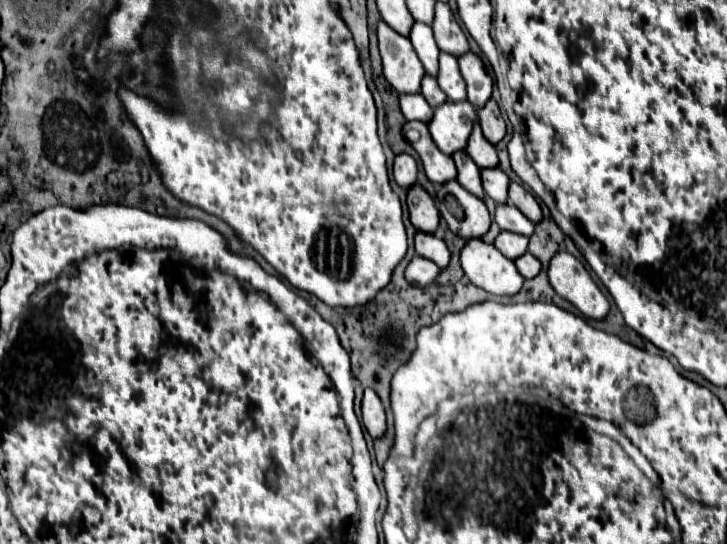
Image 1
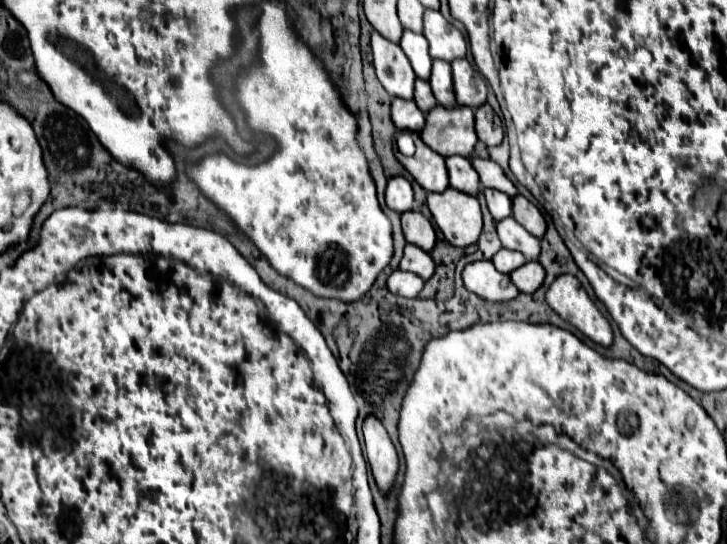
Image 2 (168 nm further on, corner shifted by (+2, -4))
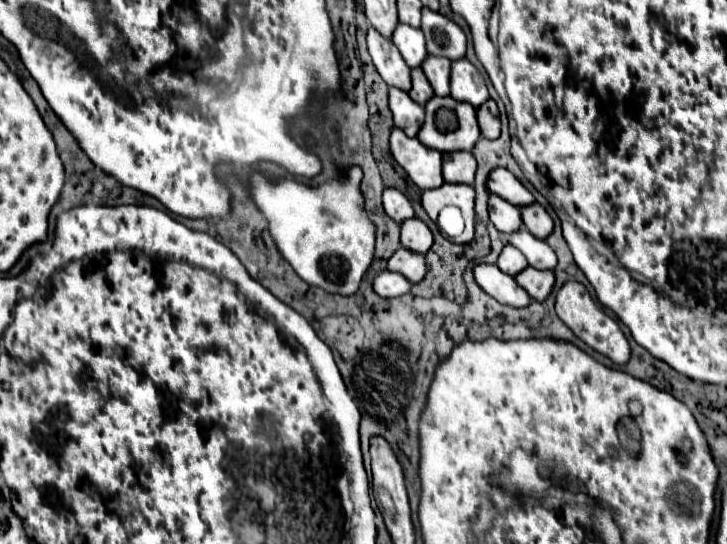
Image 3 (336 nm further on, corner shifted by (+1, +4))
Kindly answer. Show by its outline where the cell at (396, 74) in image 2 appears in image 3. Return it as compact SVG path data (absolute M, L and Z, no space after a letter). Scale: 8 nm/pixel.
M374 27L368 29L368 51L380 77L390 87L398 87L402 91L408 91L412 87L410 67L402 59L398 47L392 43L392 39L380 35Z

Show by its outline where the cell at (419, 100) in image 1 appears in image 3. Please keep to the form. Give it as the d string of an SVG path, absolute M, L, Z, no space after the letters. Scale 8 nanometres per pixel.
M390 87L390 111L394 115L394 125L400 127L406 135L416 137L424 123L424 107L412 101L406 91Z

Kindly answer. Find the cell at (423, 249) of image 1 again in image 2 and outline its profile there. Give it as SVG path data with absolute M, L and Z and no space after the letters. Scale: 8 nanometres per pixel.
M405 245L405 253L403 253L403 259L399 263L399 269L415 273L423 281L427 281L435 271L435 263L427 251L423 251L415 245Z

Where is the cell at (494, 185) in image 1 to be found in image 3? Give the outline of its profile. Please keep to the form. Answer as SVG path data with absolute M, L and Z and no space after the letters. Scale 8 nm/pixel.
M494 193L488 199L488 211L490 211L490 219L496 225L496 229L506 235L510 235L514 229L522 227L520 209L516 205L510 205L506 199L496 197Z

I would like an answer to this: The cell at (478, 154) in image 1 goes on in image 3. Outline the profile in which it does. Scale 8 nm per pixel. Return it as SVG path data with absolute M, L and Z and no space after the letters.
M498 167L498 169L490 171L488 189L492 193L500 195L502 199L510 201L512 205L518 205L518 207L524 207L524 205L534 203L532 193L508 169L504 169L504 167Z

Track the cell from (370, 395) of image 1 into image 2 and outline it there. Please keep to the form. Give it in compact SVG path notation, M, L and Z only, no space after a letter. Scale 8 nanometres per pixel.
M373 415L363 423L365 435L365 461L371 467L373 479L383 495L389 495L393 489L397 471L399 471L399 457L397 451L385 431L385 427Z

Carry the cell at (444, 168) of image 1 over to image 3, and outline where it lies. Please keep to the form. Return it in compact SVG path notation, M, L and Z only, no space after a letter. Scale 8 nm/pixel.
M394 127L390 133L390 151L392 157L408 177L424 191L436 189L444 183L442 177L442 153L422 145L416 137L408 137L402 129Z

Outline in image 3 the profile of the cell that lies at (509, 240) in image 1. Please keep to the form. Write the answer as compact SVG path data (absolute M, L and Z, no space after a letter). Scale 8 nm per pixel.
M506 245L506 247L502 249L502 253L500 253L496 265L498 265L504 273L508 273L508 275L514 277L516 273L520 273L522 269L528 267L528 261L526 261L526 257L524 257L516 247Z

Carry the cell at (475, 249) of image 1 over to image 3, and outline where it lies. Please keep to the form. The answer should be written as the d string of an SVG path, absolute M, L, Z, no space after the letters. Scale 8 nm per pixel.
M478 263L478 265L474 265L472 271L474 271L476 283L496 301L514 305L514 307L522 307L522 305L530 303L528 293L514 281L514 277L500 271L498 265Z

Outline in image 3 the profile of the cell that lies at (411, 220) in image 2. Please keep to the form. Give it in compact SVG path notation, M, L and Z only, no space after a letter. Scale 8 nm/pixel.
M412 217L412 219L404 221L400 241L410 251L426 253L432 245L432 231L428 229L428 225L424 221L420 221L418 217Z

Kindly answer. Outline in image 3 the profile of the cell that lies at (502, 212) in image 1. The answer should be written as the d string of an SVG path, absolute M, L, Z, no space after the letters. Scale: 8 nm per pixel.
M524 227L522 229L516 229L514 233L510 233L508 241L510 241L510 245L514 245L516 249L520 249L524 253L524 257L528 259L528 263L532 267L554 269L556 255L550 249L550 245L546 245L546 241L530 235Z

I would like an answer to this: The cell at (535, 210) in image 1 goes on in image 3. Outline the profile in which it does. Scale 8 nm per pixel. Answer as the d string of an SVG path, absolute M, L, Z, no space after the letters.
M530 203L526 207L520 207L522 223L524 227L538 239L546 239L550 235L550 229L554 227L552 217L546 213L546 209L540 203Z

